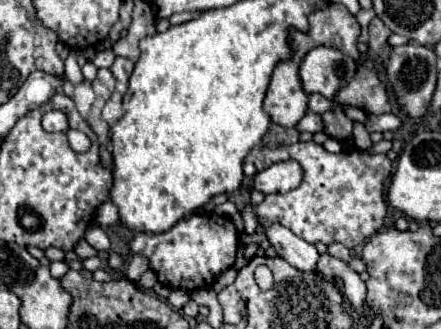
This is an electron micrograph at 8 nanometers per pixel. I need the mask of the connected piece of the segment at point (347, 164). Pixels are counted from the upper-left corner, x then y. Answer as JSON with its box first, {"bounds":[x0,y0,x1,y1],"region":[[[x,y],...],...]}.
{"bounds":[255,141,391,249],"region":[[[297,141],[285,147],[261,147],[255,157],[255,167],[257,171],[263,171],[267,165],[285,159],[299,161],[305,177],[297,189],[283,195],[265,195],[265,199],[255,205],[257,221],[263,227],[281,223],[311,245],[323,241],[325,245],[343,243],[345,247],[353,249],[377,233],[377,229],[383,225],[387,215],[383,183],[391,175],[391,161],[385,155],[369,155],[365,151],[329,153],[319,143]]]}

